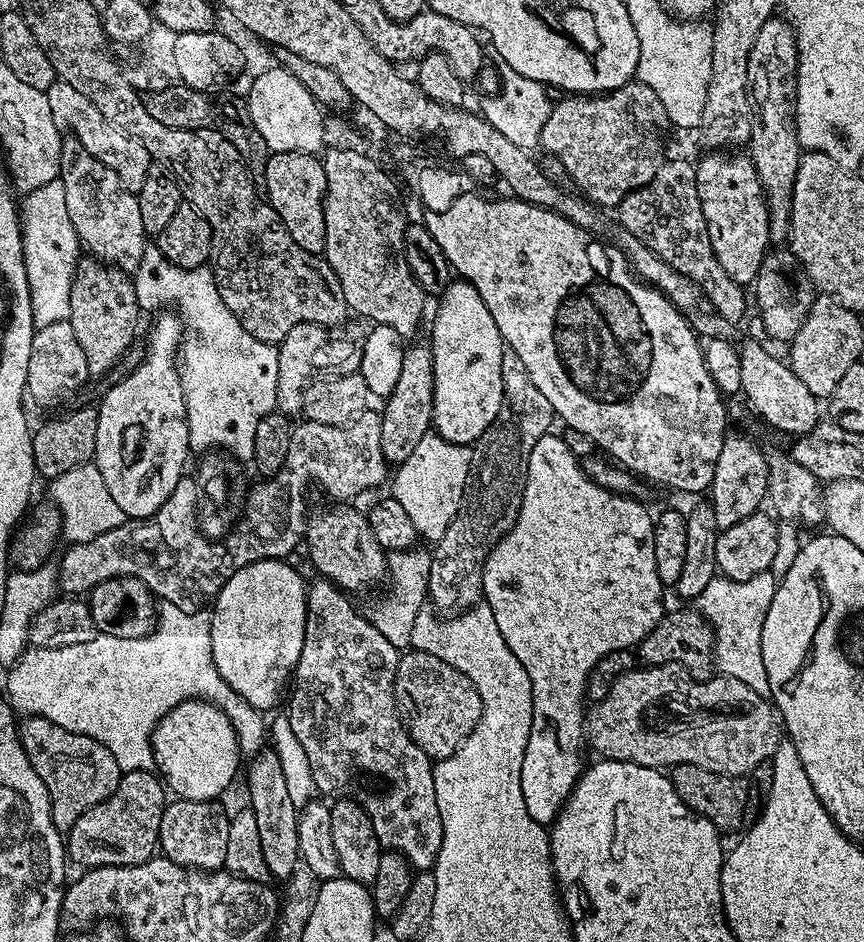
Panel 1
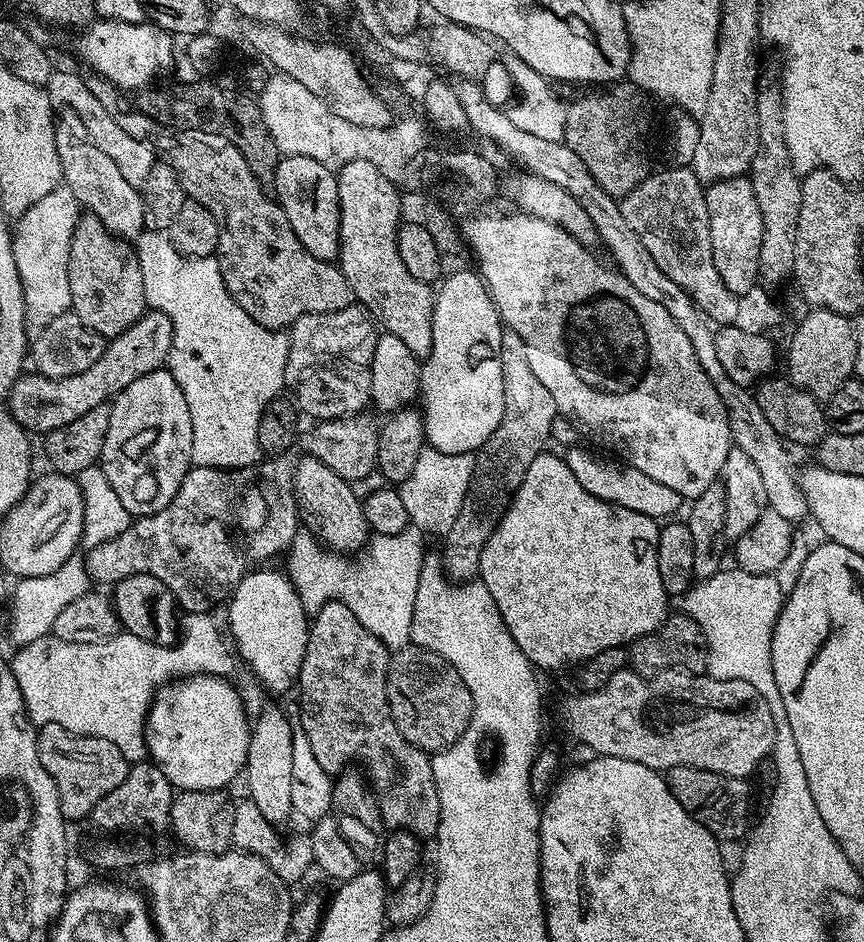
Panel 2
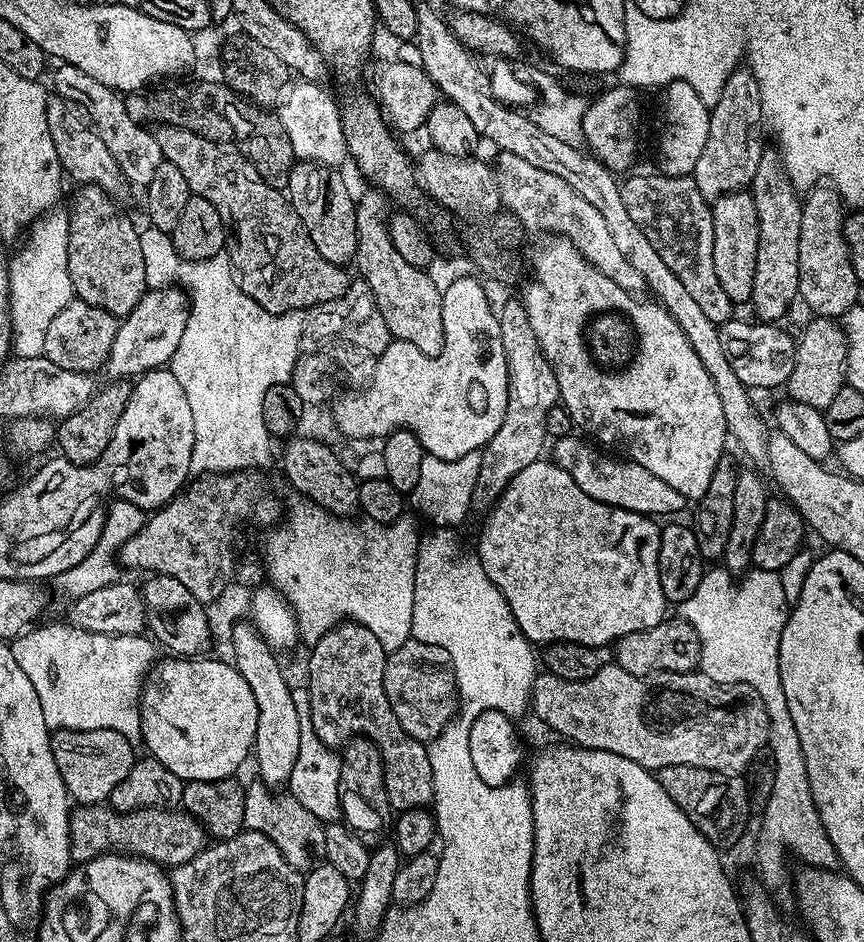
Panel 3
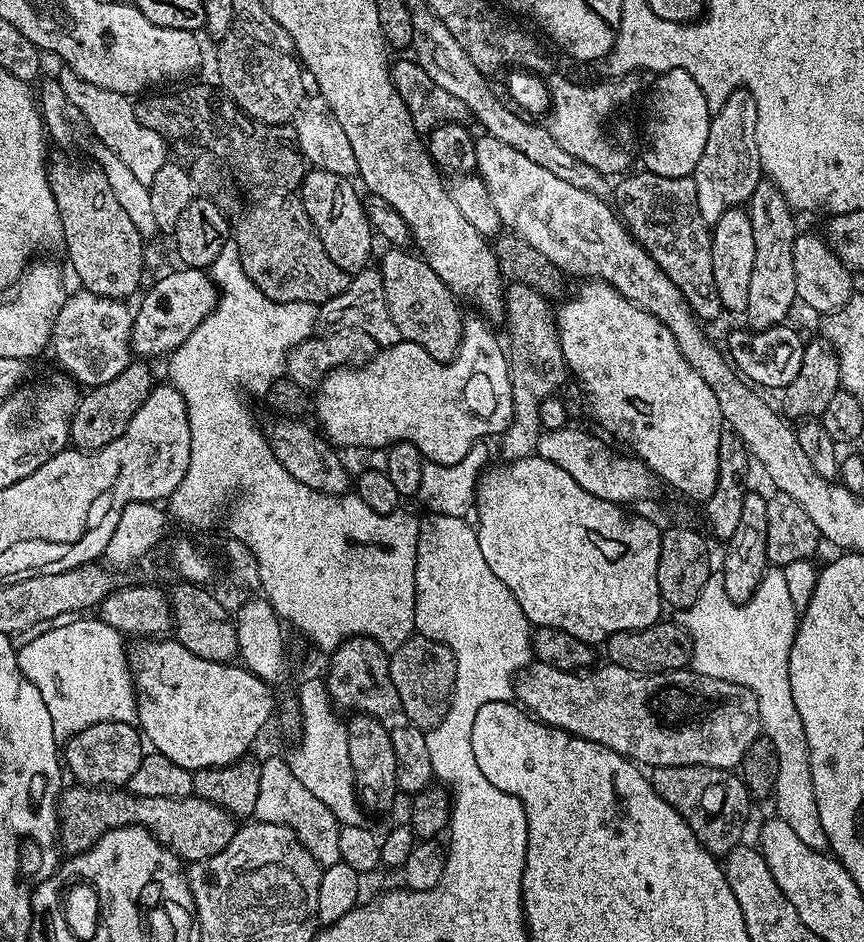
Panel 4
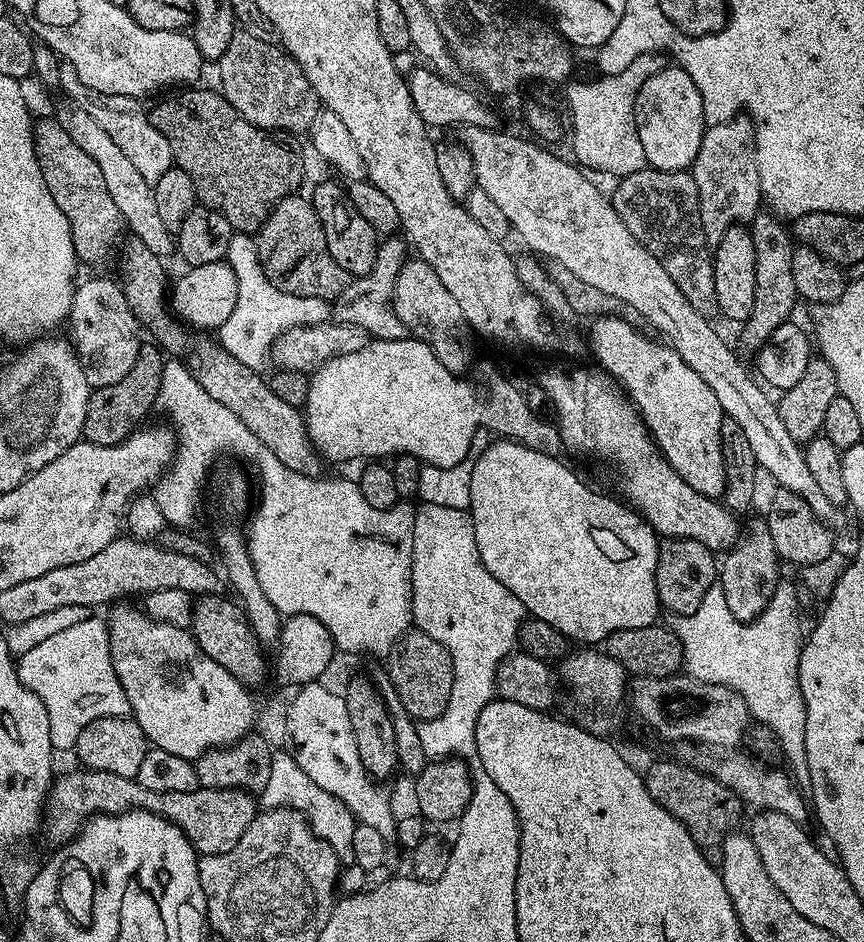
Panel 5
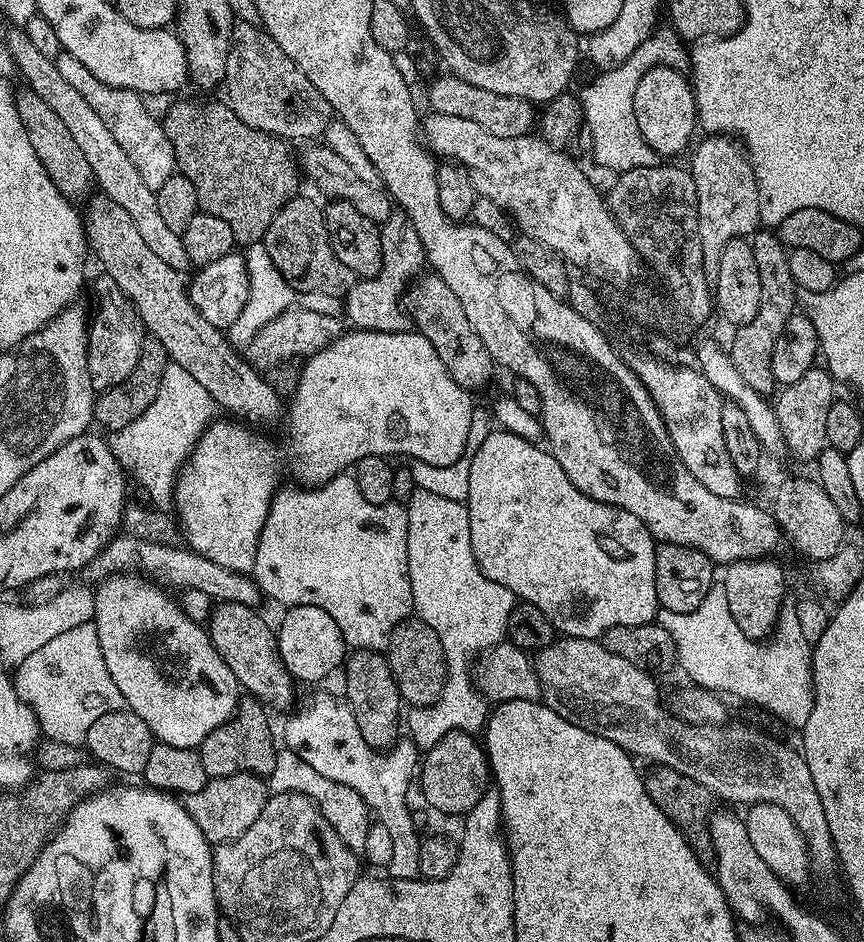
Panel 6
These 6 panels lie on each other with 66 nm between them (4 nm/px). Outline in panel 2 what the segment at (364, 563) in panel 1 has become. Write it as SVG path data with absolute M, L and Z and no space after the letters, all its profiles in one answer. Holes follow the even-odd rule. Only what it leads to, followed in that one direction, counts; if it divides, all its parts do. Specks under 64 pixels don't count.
M304 454L300 461L295 461L292 469L293 486L303 511L316 516L320 523L318 536L329 549L339 553L353 553L367 545L370 539L370 529L364 517L364 505L361 497L356 497L353 485L342 478L330 466L326 466L316 456Z

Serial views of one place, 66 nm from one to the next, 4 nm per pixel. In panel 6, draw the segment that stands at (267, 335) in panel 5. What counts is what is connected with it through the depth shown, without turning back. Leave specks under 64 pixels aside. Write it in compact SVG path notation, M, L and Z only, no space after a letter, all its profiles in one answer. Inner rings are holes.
M263 242L247 245L244 261L248 267L250 294L246 298L246 306L242 306L242 314L238 314L238 318L232 323L231 328L227 329L226 335L233 345L246 346L271 320L278 318L278 314L282 314L291 308L298 307L333 314L341 311L342 300L339 296L318 294L317 292L297 292L289 284L288 279L274 266L274 262Z

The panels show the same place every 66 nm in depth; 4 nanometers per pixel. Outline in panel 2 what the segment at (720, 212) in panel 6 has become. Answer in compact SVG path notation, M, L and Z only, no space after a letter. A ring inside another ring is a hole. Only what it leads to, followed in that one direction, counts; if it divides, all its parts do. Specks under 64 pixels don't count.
M728 12L720 17L720 39L716 46L716 65L712 75L712 89L708 92L704 117L699 117L700 137L694 150L690 167L700 183L711 186L725 180L743 177L752 167L752 159L758 150L758 126L760 125L760 104L756 100L756 68L752 65L752 51L758 41L760 14L752 12Z

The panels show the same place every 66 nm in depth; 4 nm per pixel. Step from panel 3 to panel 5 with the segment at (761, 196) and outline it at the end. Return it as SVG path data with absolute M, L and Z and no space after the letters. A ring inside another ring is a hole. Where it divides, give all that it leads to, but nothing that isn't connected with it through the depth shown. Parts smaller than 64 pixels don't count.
M761 210L750 222L750 231L754 238L754 310L750 310L750 318L742 321L744 328L740 332L740 340L751 350L758 350L778 330L778 326L789 323L793 319L792 311L798 305L796 287L794 286L794 266L792 253L794 237L781 217L768 210Z

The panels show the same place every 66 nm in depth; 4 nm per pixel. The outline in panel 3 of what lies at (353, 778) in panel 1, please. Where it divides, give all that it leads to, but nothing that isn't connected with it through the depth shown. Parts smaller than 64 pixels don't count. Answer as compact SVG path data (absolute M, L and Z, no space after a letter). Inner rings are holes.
M341 622L332 631L326 633L320 641L311 645L310 652L312 652L312 657L308 660L308 700L312 703L310 719L312 728L315 729L320 740L329 746L340 746L357 736L372 739L380 750L380 757L384 760L384 785L393 809L402 814L411 808L431 805L434 782L428 750L421 741L415 740L413 736L406 734L406 730L402 730L386 698L384 685L386 653L382 642L378 642L378 638L374 638L374 634L366 630L366 626Z

